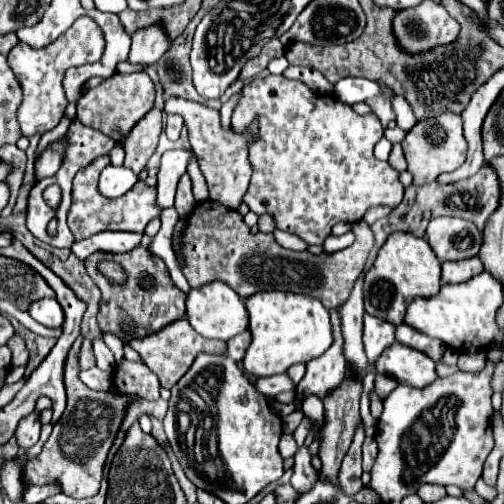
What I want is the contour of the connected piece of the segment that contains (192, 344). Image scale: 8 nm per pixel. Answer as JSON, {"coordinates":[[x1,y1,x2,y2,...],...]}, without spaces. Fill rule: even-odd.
{"coordinates":[[179,319,171,325,167,325,165,329,149,335,149,337,143,337,143,339,135,339,131,341,131,347,145,359,147,367,159,377,161,381,161,387,165,389,171,389,191,367,191,363,195,361,195,357,199,353,219,353,223,355,223,351,227,351,227,343,223,341,215,341,215,339,207,339,207,337,201,337,193,327,191,323,187,323,187,319]]}

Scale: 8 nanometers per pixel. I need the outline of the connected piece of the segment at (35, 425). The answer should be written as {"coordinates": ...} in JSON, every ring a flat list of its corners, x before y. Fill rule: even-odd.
{"coordinates":[[33,411,31,415,23,417,15,429,15,439,19,443,21,449,29,449,39,441,39,431,41,431,41,423,39,423,39,413]]}

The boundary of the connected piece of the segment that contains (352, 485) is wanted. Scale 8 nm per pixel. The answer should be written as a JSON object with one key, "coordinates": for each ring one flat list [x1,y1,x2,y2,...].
{"coordinates":[[359,425,353,437,353,443,347,455,343,457,343,465,339,469,339,487,347,497,353,497,363,489,363,483,361,483,361,473,363,473,361,471,361,443,363,439,365,439,363,425]]}

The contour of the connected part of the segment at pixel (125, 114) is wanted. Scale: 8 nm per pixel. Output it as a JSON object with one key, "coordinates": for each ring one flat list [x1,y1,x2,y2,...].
{"coordinates":[[137,71,129,75,115,73,113,77,105,79,101,85,89,89,77,101,77,119,87,127,93,127,105,135,111,135,111,139,117,141,125,137,131,131,131,127,151,111,153,99,155,99,155,89,145,71]]}

